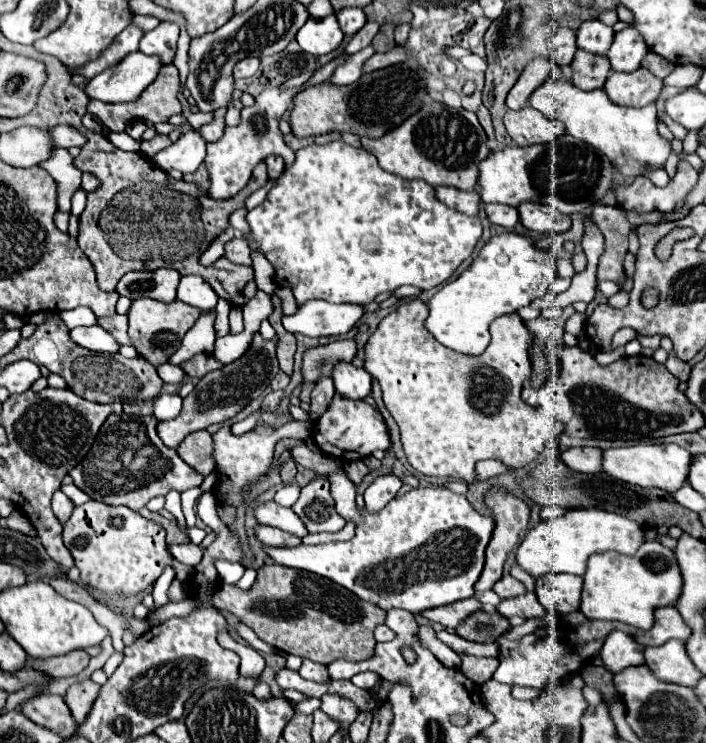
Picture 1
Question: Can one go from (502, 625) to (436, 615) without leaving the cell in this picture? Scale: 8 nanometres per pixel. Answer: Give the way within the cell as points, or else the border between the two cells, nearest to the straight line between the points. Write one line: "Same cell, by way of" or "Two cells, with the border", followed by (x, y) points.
Two cells, with the border (455, 629), (465, 619), (467, 619), (469, 615), (473, 615), (473, 613), (485, 609)

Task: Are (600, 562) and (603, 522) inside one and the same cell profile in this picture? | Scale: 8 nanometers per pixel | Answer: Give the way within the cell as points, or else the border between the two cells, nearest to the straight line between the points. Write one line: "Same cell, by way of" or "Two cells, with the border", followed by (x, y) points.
Two cells, with the border (582, 576), (585, 576), (587, 563), (591, 555), (616, 550), (631, 556), (636, 554), (646, 540)

